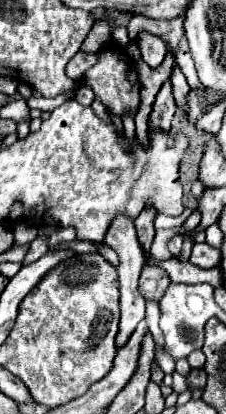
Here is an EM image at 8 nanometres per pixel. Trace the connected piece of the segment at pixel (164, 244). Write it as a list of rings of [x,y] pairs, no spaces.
[[[184,224],[169,229],[156,229],[151,245],[150,257],[156,261],[165,261],[170,259],[172,254],[168,250],[169,239],[176,234],[182,236],[184,232]]]

